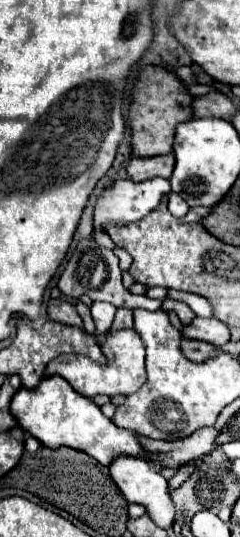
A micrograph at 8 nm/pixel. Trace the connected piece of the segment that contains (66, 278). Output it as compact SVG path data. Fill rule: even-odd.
M85 239L77 245L73 251L71 259L67 261L65 271L59 277L57 287L71 299L79 299L81 295L89 295L91 301L107 301L115 307L125 307L125 309L147 309L147 311L157 311L161 307L159 299L151 299L147 295L133 295L129 293L123 283L121 283L121 269L119 269L119 259L111 249L103 249L95 243L95 239Z

